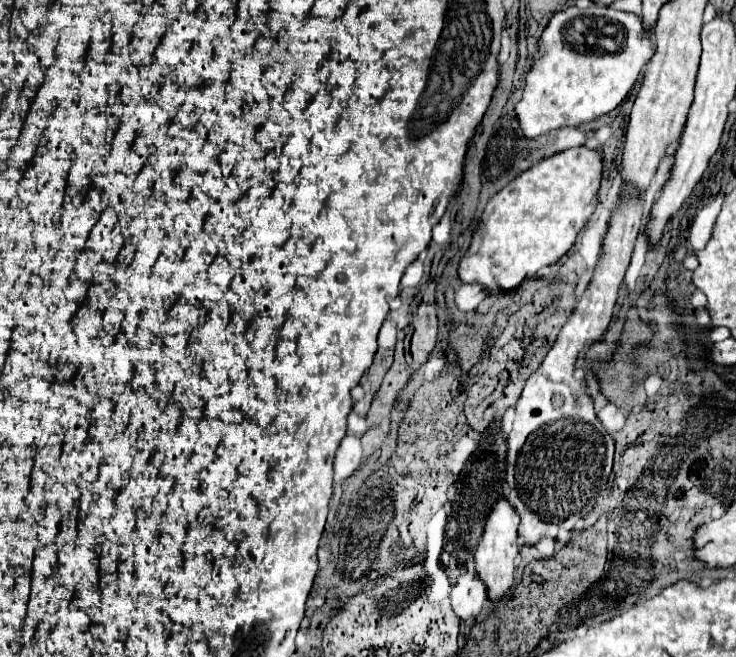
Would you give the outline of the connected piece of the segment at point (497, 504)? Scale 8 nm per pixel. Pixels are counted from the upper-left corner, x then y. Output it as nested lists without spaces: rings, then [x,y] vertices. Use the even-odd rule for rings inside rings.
[[[505,497],[493,501],[493,505],[491,505],[487,517],[485,517],[485,527],[483,527],[481,541],[475,549],[477,575],[487,585],[491,601],[499,601],[509,591],[509,587],[515,583],[515,557],[519,555],[517,525],[519,525],[519,515],[511,507],[511,503]]]

